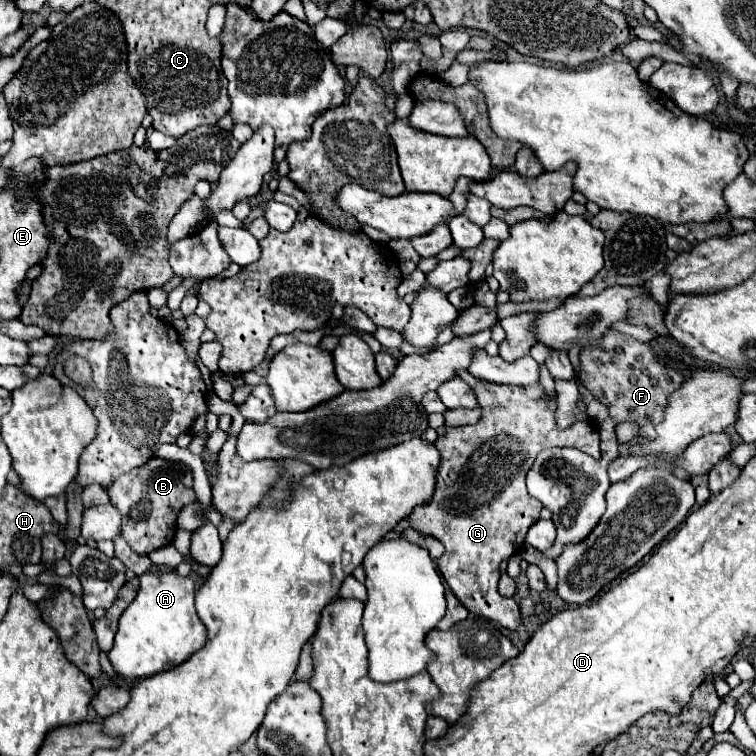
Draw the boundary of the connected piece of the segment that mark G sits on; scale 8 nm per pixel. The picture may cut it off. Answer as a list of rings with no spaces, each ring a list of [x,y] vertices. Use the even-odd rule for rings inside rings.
[[[458,371],[458,377],[476,389],[482,419],[476,425],[448,429],[444,437],[438,437],[436,447],[442,461],[434,497],[428,505],[416,507],[408,519],[414,529],[436,537],[446,547],[438,569],[462,605],[470,613],[514,631],[520,625],[520,609],[514,599],[498,593],[500,563],[520,551],[526,531],[542,511],[540,501],[528,495],[524,477],[546,447],[576,447],[600,459],[600,435],[586,415],[582,397],[578,399],[578,419],[568,429],[560,429],[554,421],[556,399],[548,397],[540,383],[534,387],[482,383],[468,371]]]

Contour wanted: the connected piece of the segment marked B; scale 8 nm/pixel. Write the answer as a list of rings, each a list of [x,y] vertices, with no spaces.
[[[154,457],[150,463],[118,477],[108,487],[110,503],[122,515],[122,537],[134,553],[150,555],[152,551],[172,543],[180,509],[194,501],[192,479],[192,469],[188,465]]]

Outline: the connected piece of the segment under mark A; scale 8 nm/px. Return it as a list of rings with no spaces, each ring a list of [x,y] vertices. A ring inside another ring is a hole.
[[[172,571],[160,575],[142,573],[138,579],[140,591],[122,613],[114,645],[108,653],[114,671],[128,679],[170,671],[172,667],[184,663],[206,641],[206,627],[202,627],[202,621],[194,609],[196,585],[190,577],[180,577]]]

